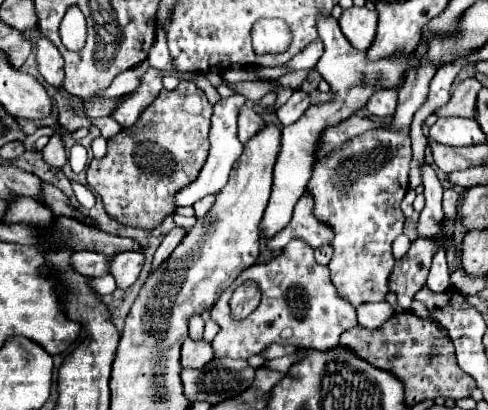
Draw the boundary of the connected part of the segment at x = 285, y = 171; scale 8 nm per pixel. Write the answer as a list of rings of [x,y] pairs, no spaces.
[[[333,16],[321,18],[321,22],[317,24],[317,30],[319,30],[319,38],[325,44],[325,52],[319,58],[315,68],[321,72],[323,80],[331,86],[331,92],[335,98],[325,104],[309,106],[305,116],[299,122],[283,128],[281,152],[277,156],[275,174],[273,174],[273,190],[271,190],[271,198],[269,198],[267,210],[263,214],[263,220],[259,224],[259,234],[265,240],[273,238],[277,232],[281,232],[289,224],[289,220],[293,216],[293,208],[297,204],[297,198],[301,198],[305,194],[307,182],[309,182],[313,166],[317,162],[317,150],[321,146],[323,132],[327,128],[337,126],[339,122],[351,118],[355,112],[363,110],[373,92],[383,90],[383,88],[399,88],[399,84],[403,82],[403,76],[409,68],[409,54],[405,58],[393,56],[393,58],[381,58],[377,62],[367,60],[365,52],[353,50],[353,46],[349,46],[349,40],[341,32],[341,28]]]

